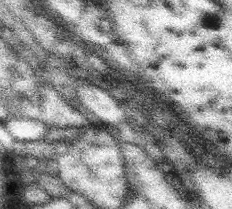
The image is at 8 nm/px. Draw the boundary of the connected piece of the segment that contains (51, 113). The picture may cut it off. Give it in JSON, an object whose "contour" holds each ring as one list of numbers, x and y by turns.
{"contour":[[50,84,40,86,40,102,42,102,42,122,50,128,86,128,90,126,90,116,80,114,72,108,72,102,66,94,56,92]]}

